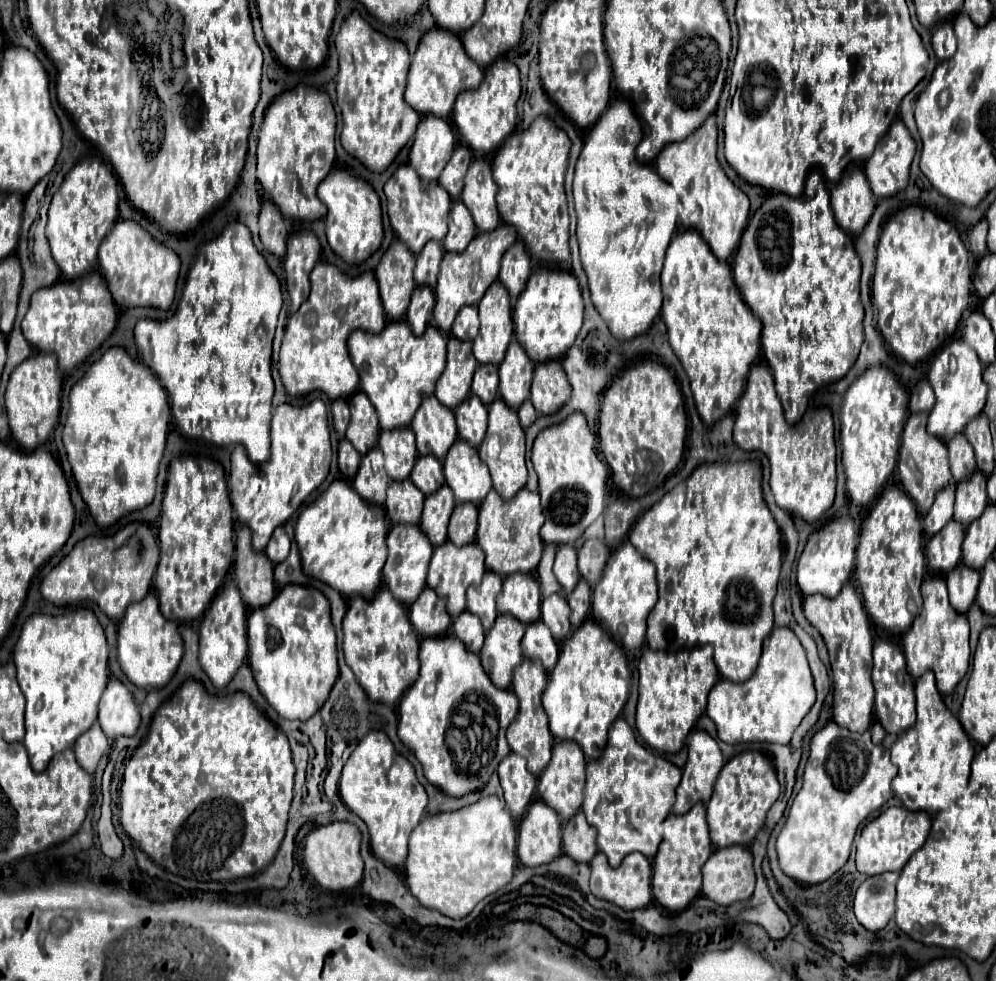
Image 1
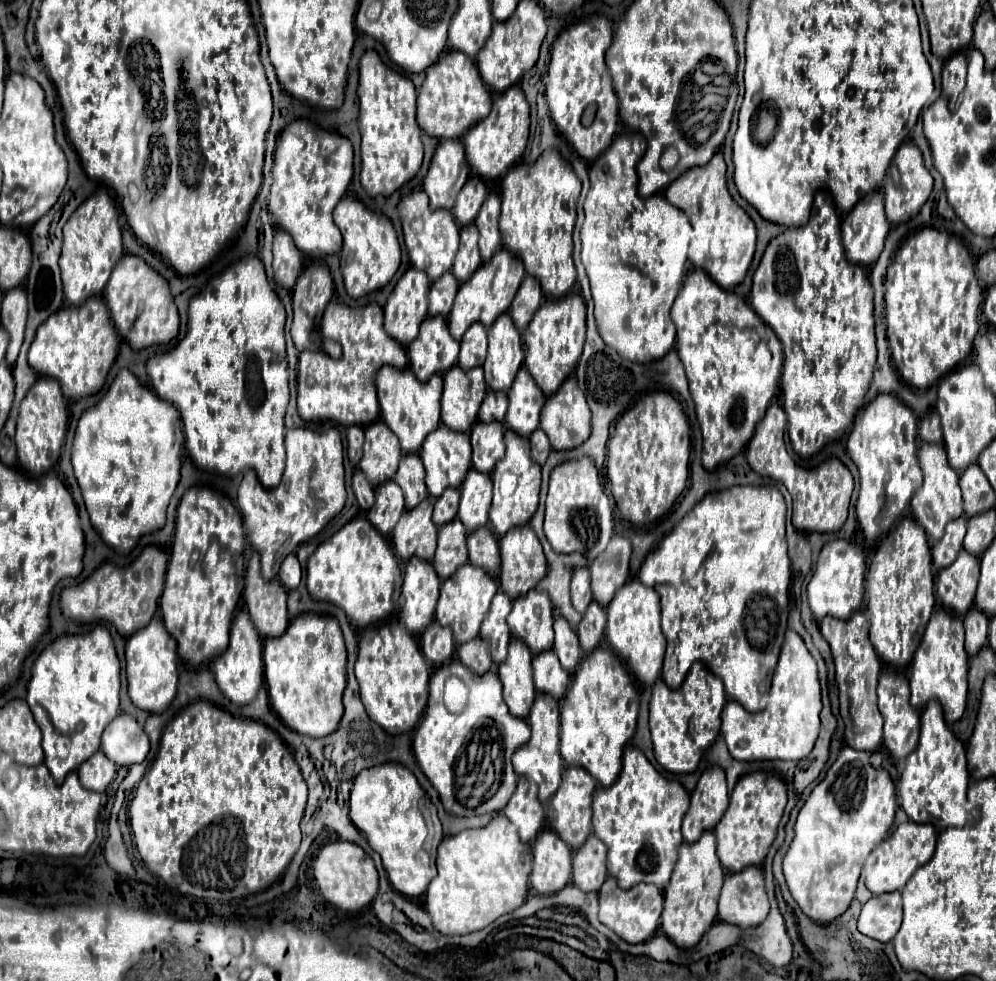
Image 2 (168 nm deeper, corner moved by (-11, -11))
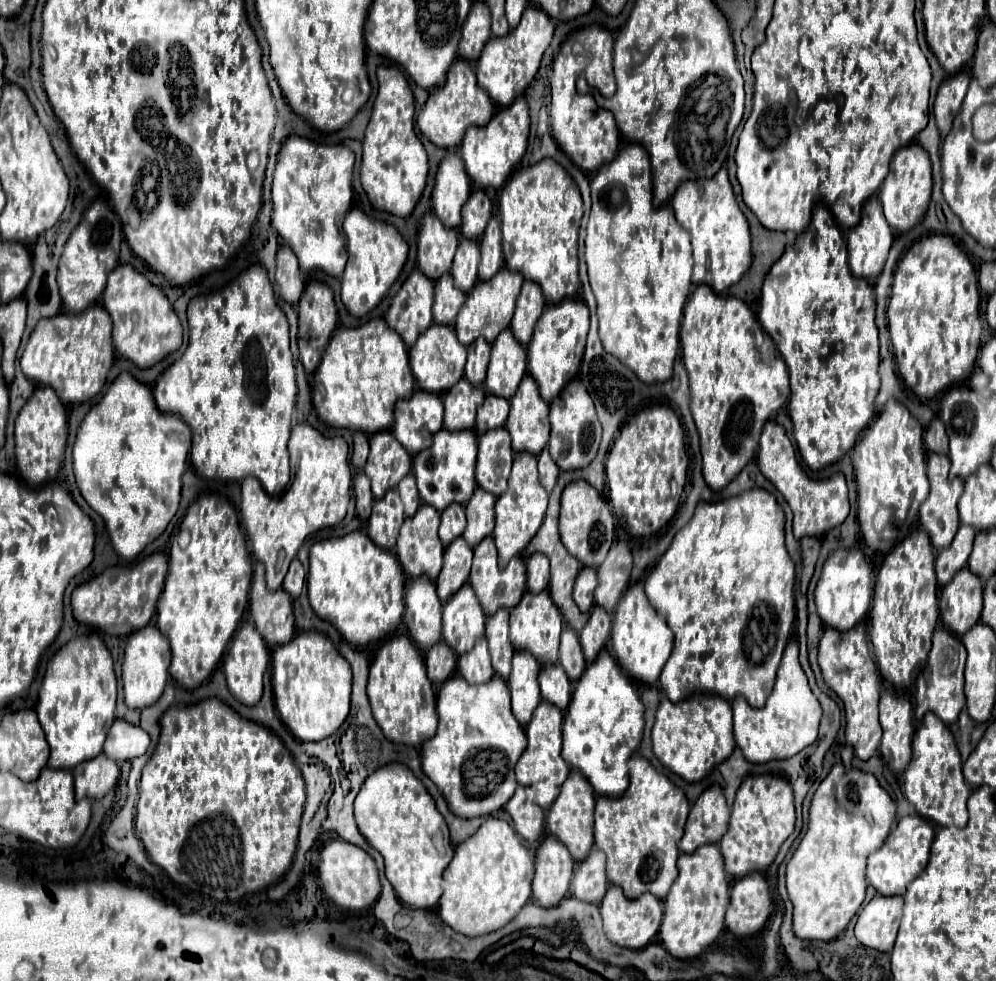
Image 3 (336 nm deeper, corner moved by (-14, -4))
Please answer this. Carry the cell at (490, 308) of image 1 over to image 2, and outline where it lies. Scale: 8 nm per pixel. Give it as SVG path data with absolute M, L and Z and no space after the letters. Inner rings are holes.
M510 314L500 316L500 320L488 328L488 342L488 356L482 366L486 384L494 392L508 392L524 362L522 338Z

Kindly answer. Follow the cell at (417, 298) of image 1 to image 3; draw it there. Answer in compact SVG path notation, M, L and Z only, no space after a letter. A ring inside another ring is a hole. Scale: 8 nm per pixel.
M433 323L419 335L417 343L409 349L409 363L411 363L411 371L417 379L417 385L419 385L419 389L431 391L431 393L445 393L447 389L451 389L455 385L455 381L459 381L463 377L465 357L467 357L467 347L463 343L459 343L453 327L449 327L449 325Z

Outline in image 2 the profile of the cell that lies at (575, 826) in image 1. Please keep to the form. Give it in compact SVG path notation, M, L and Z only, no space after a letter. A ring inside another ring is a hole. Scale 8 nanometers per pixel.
M592 834L572 860L572 884L582 892L598 892L606 880L606 848Z

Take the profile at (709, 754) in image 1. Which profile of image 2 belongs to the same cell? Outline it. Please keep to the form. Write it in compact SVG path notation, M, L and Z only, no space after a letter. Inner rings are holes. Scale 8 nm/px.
M718 766L706 770L692 792L692 804L682 822L682 836L688 844L696 842L702 832L714 830L728 808L726 776Z

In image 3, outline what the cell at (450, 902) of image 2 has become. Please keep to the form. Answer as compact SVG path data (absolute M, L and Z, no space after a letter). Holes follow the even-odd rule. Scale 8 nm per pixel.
M487 819L467 841L455 847L453 861L443 873L439 917L465 937L479 937L501 929L531 901L533 857L519 841L515 827L503 819Z

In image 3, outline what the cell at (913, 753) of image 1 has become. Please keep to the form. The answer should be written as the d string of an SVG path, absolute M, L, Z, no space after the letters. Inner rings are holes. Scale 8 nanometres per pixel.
M927 713L923 717L913 743L911 743L913 755L911 763L903 773L903 793L907 801L917 809L917 813L941 827L945 825L957 825L965 827L967 817L967 799L971 795L969 785L963 777L963 761L955 743L953 733L949 727L935 717L935 713Z

